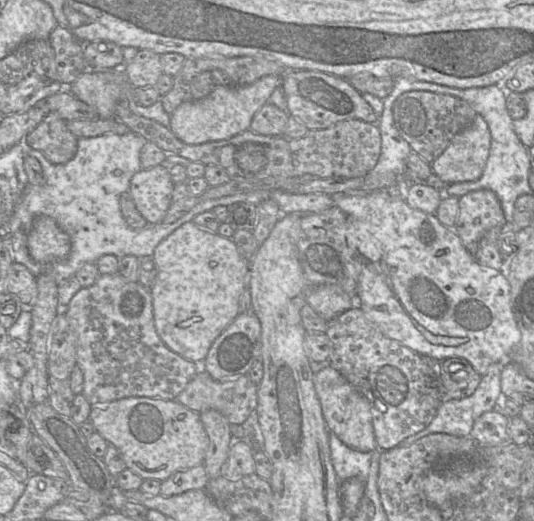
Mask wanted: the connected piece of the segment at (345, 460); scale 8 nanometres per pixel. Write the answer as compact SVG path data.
M329 431L331 460L338 479L342 482L358 478L366 483L372 452L360 452L345 445L333 432Z

